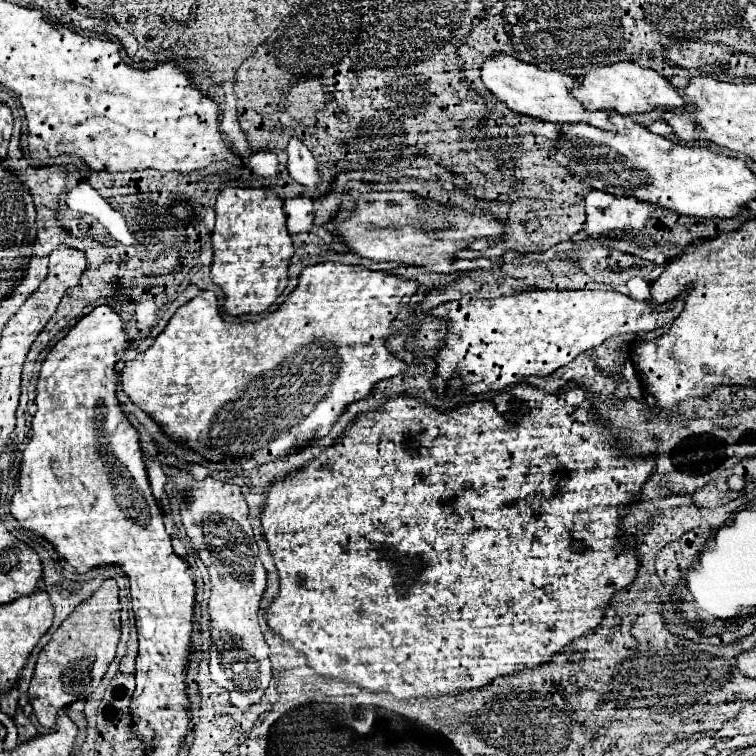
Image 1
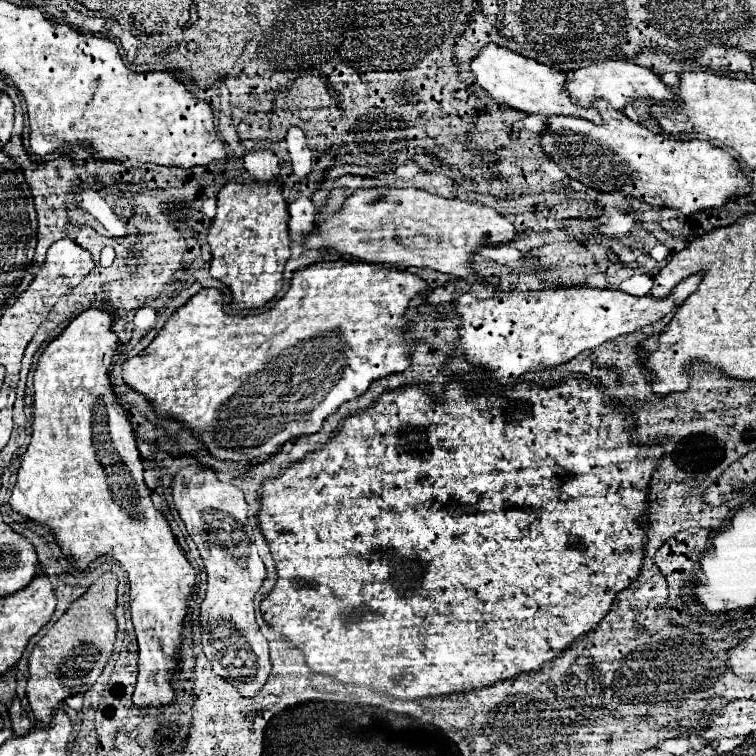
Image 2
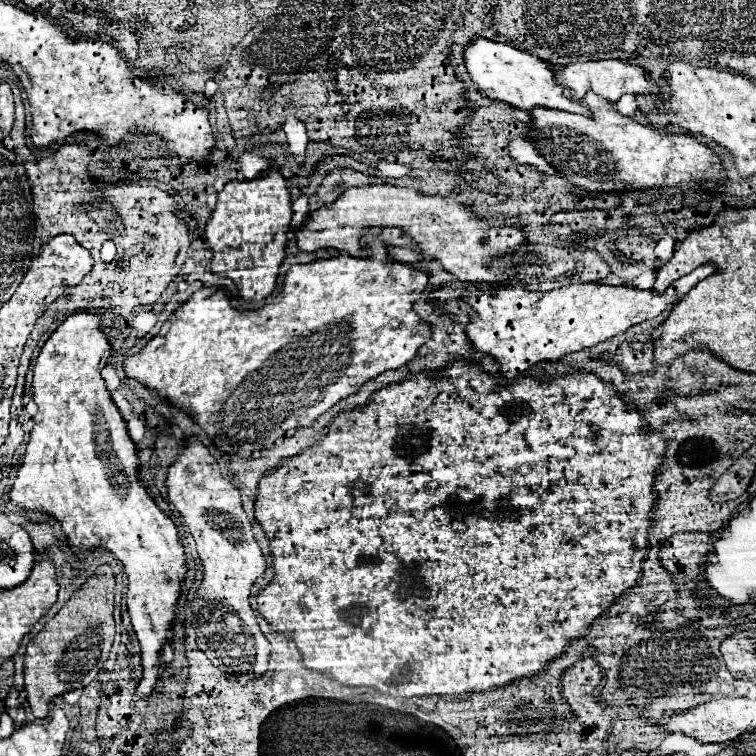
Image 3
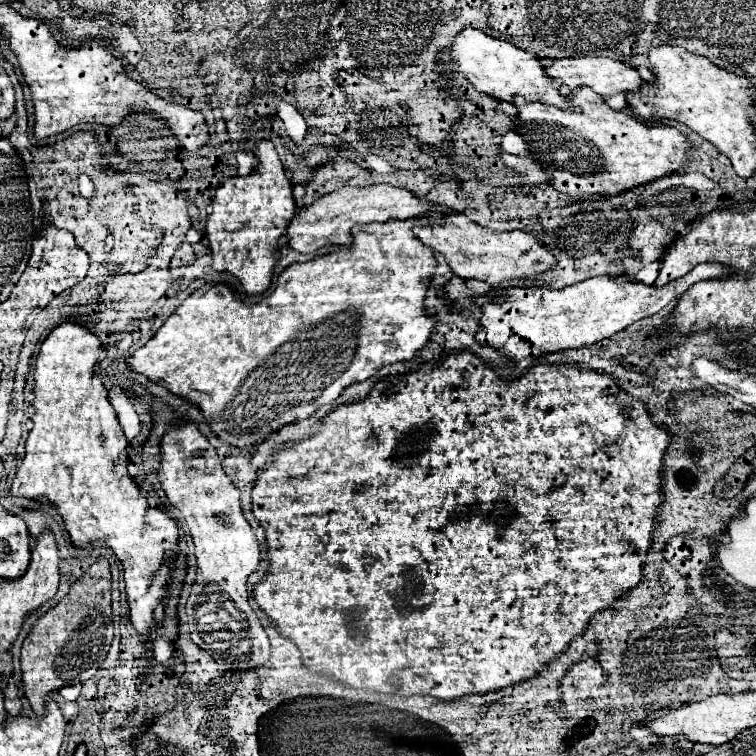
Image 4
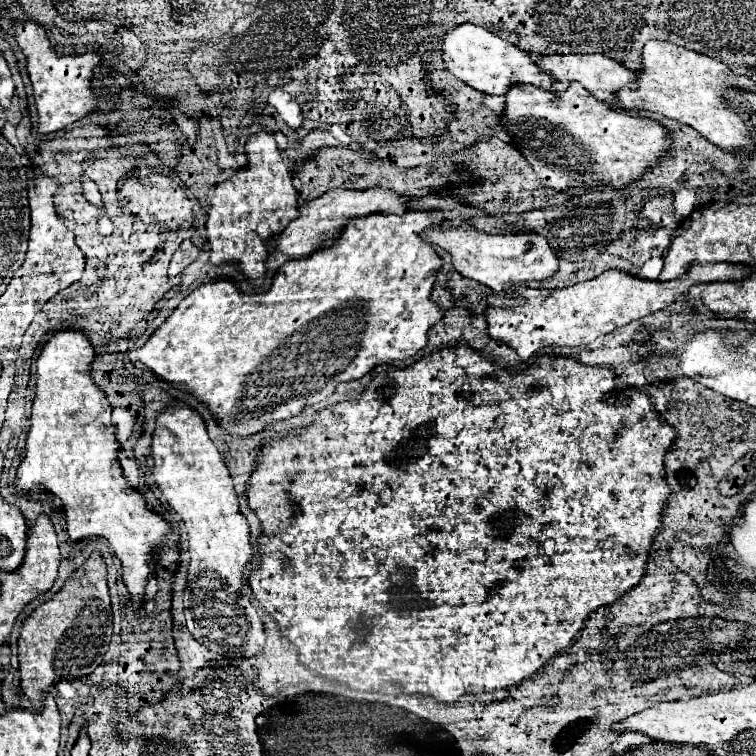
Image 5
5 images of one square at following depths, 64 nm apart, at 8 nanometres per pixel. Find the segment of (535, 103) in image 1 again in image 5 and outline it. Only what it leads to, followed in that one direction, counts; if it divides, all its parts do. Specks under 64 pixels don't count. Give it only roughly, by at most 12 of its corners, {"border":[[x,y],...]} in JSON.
{"border":[[480,28],[446,34],[446,68],[484,94],[552,92],[528,52]]}

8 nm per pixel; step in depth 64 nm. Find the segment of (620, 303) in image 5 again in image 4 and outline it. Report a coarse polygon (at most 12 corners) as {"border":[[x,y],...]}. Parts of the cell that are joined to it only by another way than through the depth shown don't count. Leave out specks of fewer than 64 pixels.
{"border":[[718,262],[658,286],[598,276],[474,298],[480,346],[524,370],[654,316]]}

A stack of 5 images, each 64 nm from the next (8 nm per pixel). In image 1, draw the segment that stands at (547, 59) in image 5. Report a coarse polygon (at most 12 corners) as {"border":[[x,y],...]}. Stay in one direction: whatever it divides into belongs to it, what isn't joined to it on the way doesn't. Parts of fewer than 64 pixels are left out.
{"border":[[596,66],[578,78],[586,110],[622,116],[684,108],[650,68]]}

